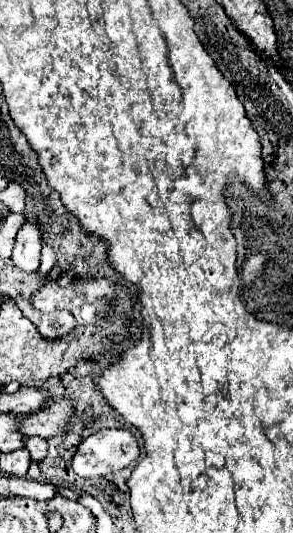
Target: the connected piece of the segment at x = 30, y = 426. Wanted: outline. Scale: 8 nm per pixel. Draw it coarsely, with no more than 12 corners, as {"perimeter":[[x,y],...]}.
{"perimeter":[[55,399],[21,421],[21,433],[65,433],[73,415],[69,399]]}

